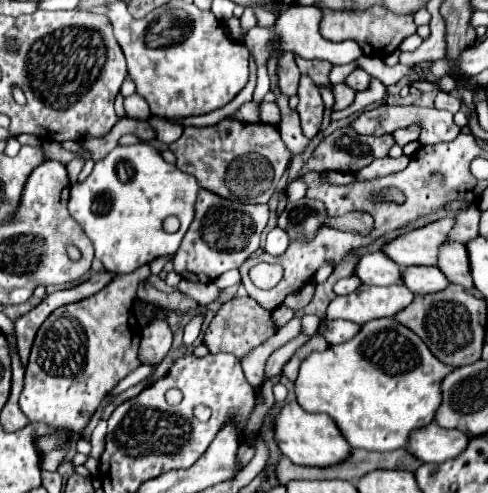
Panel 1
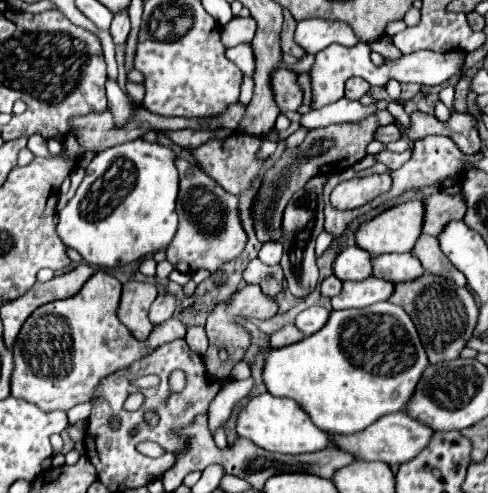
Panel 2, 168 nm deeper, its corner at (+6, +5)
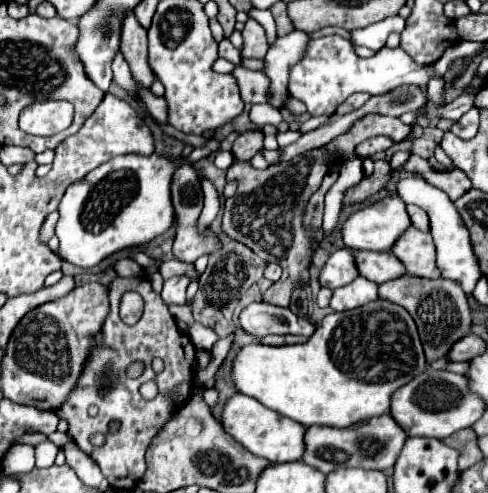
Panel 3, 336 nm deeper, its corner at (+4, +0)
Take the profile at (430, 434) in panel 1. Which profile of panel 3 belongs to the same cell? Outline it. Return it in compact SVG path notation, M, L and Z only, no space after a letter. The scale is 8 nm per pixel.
M392 415L376 417L376 421L368 421L368 425L352 425L352 429L324 429L320 425L312 425L306 431L306 453L302 457L310 467L330 473L340 467L362 467L362 469L390 469L394 467L408 435L394 421Z

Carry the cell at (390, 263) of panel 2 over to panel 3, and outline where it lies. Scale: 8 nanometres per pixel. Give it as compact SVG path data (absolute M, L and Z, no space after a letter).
M354 251L356 265L360 269L360 275L374 281L374 283L386 283L392 279L398 279L406 273L406 267L400 259L392 253L360 253Z

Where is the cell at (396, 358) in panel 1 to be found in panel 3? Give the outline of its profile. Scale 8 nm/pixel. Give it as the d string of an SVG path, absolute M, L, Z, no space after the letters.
M378 299L360 309L330 313L302 345L246 345L232 365L240 393L290 417L304 427L352 427L390 413L394 391L426 369L416 323L396 303Z

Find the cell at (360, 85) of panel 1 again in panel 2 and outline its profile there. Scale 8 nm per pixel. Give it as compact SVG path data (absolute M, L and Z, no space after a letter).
M350 78L346 82L346 98L350 100L360 100L364 94L368 94L370 90L370 84L362 78Z

